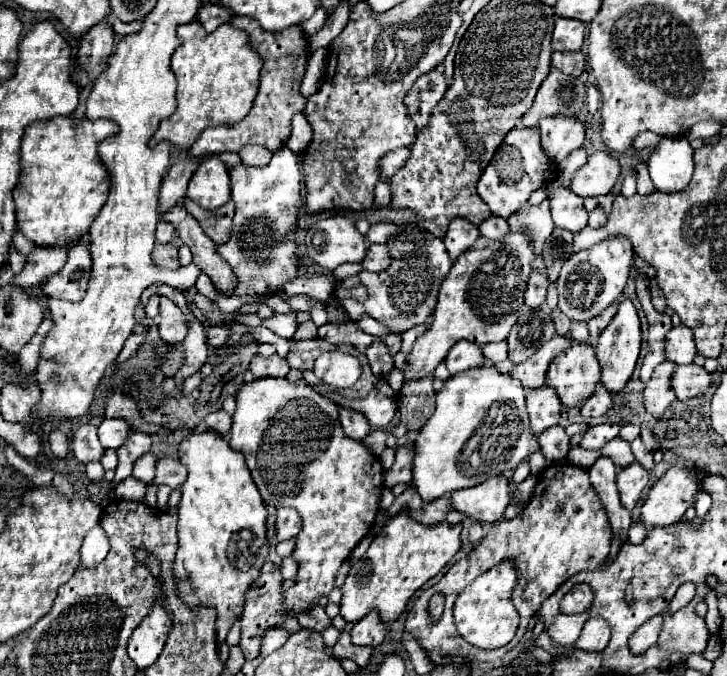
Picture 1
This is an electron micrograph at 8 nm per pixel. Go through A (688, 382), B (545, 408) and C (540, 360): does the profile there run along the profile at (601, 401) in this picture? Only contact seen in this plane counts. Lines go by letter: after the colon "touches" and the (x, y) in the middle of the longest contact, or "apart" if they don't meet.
A: apart
B: apart
C: apart

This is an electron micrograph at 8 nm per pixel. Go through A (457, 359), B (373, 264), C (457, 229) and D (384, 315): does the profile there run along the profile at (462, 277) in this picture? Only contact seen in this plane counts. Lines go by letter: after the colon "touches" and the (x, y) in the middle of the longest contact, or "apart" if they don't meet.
A: touches (459, 341)
B: apart
C: touches (468, 248)
D: touches (438, 290)

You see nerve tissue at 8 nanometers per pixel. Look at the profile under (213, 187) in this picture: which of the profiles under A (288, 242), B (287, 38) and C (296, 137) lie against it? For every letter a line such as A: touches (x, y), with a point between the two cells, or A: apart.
A: touches (229, 183)
B: touches (209, 154)
C: apart

